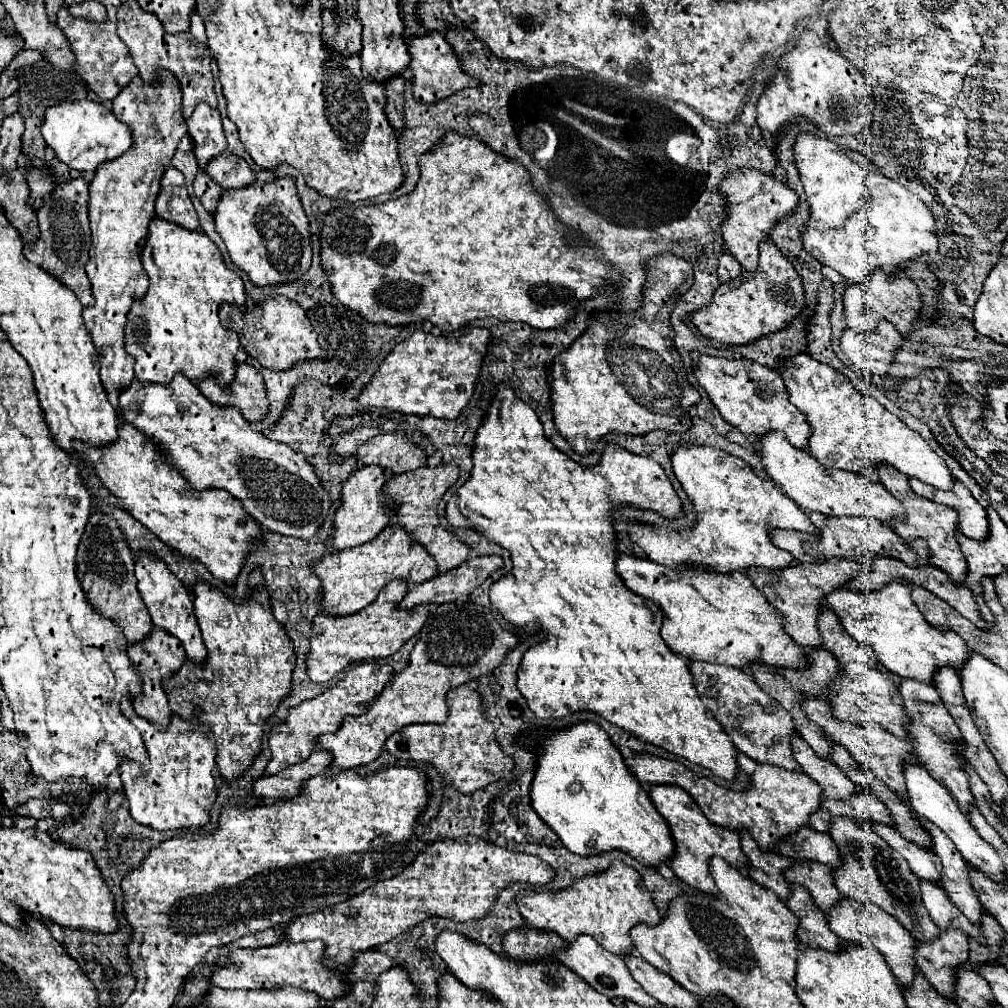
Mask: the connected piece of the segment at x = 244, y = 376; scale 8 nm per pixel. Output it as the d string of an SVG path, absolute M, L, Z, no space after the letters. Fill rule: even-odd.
M238 362L238 370L230 386L218 386L212 374L196 384L210 402L218 406L236 406L248 422L262 420L264 414L268 412L268 400L266 400L262 374L246 362Z

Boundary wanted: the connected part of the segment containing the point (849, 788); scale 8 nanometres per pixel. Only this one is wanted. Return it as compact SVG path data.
M796 736L792 740L792 754L794 754L796 762L800 764L802 772L806 772L812 780L818 782L824 798L842 798L844 800L856 792L856 786L846 778L846 774L830 760L818 758L814 754L814 750L800 736Z

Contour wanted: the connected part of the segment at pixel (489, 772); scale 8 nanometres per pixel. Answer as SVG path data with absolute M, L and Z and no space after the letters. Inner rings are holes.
M462 684L454 690L450 690L446 694L446 702L448 702L448 720L442 724L410 724L404 726L402 730L398 730L396 734L392 734L390 740L386 740L384 748L390 756L398 758L398 760L412 760L412 762L426 762L430 766L434 766L438 770L438 774L444 778L444 782L456 790L460 790L462 794L470 794L478 788L488 786L494 780L500 780L506 772L510 774L510 770L514 768L514 762L510 756L506 756L496 738L494 738L494 730L490 728L490 724L484 718L482 706L480 706L480 696L476 692L476 684Z

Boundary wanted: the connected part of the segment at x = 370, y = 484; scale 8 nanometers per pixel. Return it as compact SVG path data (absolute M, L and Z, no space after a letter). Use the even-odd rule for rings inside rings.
M362 466L346 482L342 482L342 502L334 514L334 526L332 536L326 540L326 546L334 550L344 550L350 546L360 546L362 542L368 542L370 538L376 538L380 530L388 524L386 504L380 496L380 490L386 482L386 474L378 466Z

